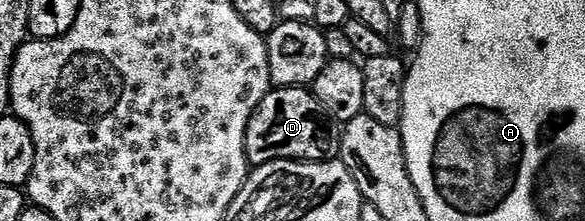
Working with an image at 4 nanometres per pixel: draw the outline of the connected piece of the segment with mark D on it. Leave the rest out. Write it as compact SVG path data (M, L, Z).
M301 86L271 89L253 112L245 136L247 160L252 167L282 158L322 162L338 155L340 141L336 123L328 119L314 93Z

